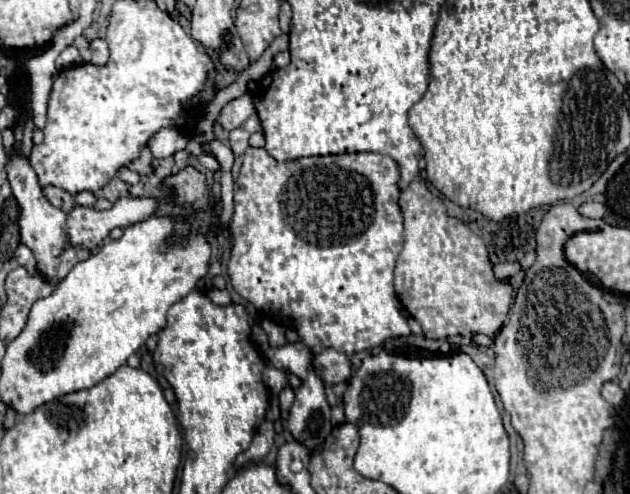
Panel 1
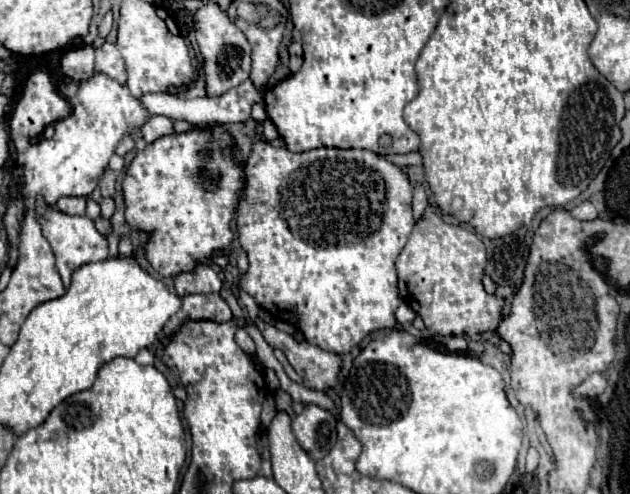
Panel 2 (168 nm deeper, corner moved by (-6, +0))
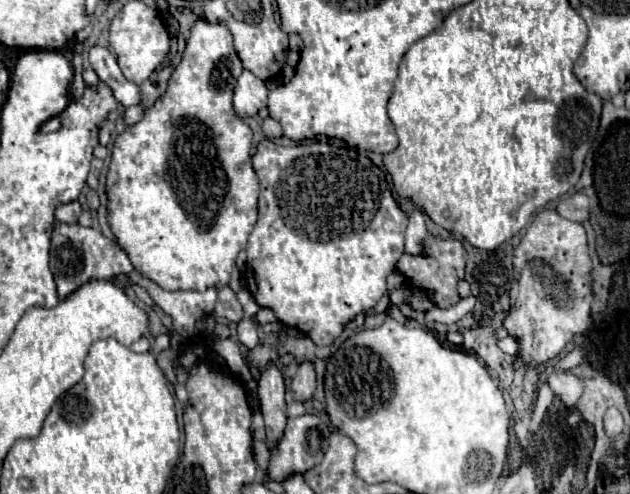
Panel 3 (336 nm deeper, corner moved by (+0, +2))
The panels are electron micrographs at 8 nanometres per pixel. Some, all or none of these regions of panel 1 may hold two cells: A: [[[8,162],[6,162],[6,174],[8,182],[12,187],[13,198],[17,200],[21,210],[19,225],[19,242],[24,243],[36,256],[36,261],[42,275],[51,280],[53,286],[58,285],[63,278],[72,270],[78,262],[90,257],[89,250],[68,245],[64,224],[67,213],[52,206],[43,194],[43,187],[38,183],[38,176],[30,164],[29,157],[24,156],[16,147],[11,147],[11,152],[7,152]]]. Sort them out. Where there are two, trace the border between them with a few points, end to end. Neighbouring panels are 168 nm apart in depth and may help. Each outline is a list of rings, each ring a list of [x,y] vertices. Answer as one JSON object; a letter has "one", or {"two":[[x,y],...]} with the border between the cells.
{"A":"one"}

